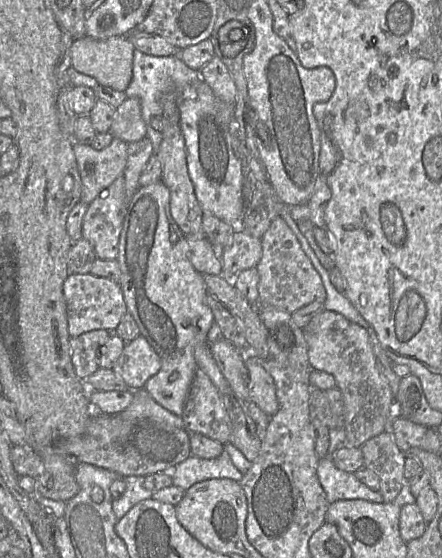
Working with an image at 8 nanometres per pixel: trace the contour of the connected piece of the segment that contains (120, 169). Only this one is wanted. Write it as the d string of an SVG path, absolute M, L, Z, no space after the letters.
M118 138L101 150L91 145L73 143L81 178L80 201L89 205L119 177L124 176L128 144Z

